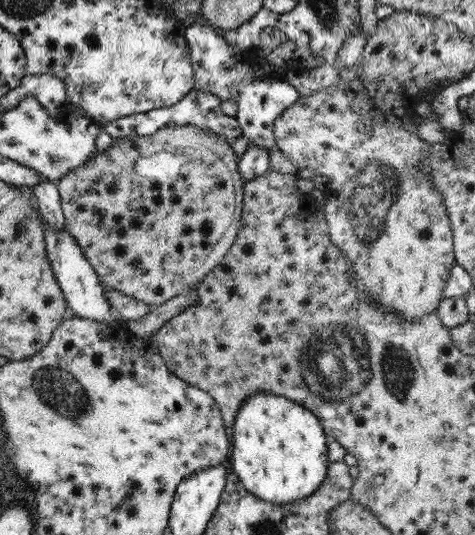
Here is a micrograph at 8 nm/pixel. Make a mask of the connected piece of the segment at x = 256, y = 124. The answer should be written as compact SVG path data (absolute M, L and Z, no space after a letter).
M194 24L186 26L184 38L189 48L191 68L193 68L192 89L215 94L221 101L227 99L235 101L238 108L233 118L241 128L241 135L247 139L247 146L257 144L267 150L269 169L277 172L298 173L297 167L279 151L272 134L274 119L300 97L295 87L284 77L282 79L267 78L263 81L254 80L253 71L243 66L257 59L260 53L257 48L250 48L235 55L231 45L221 35L209 27Z

